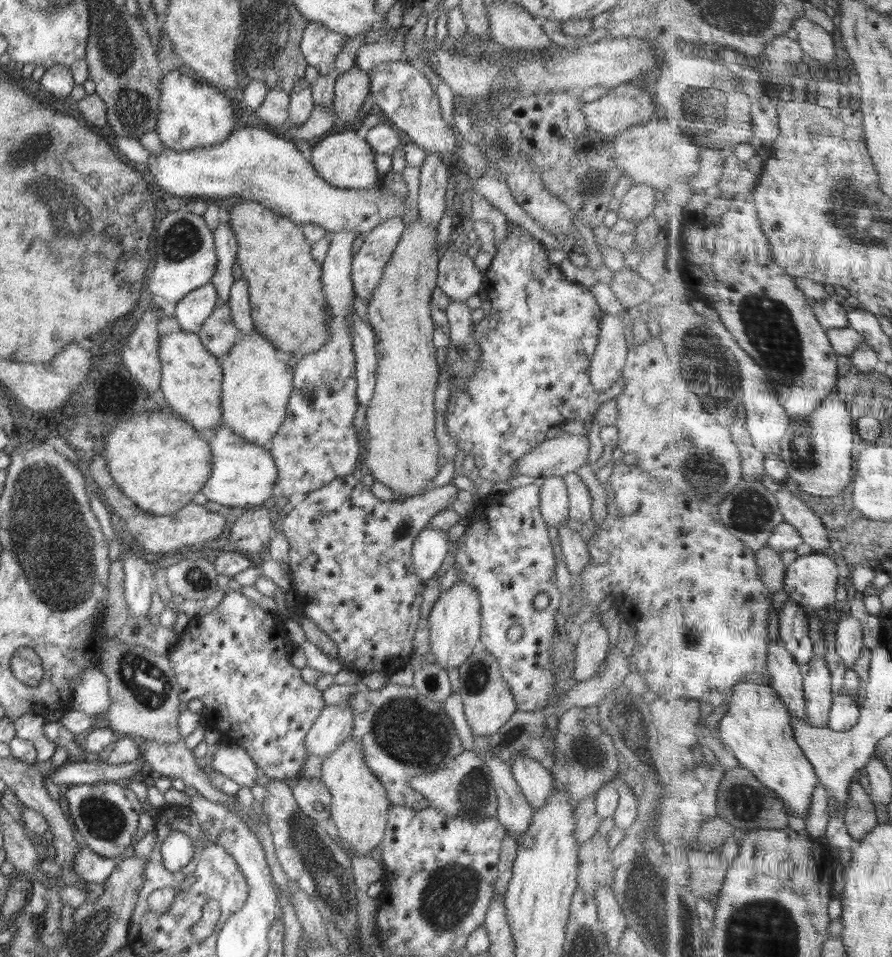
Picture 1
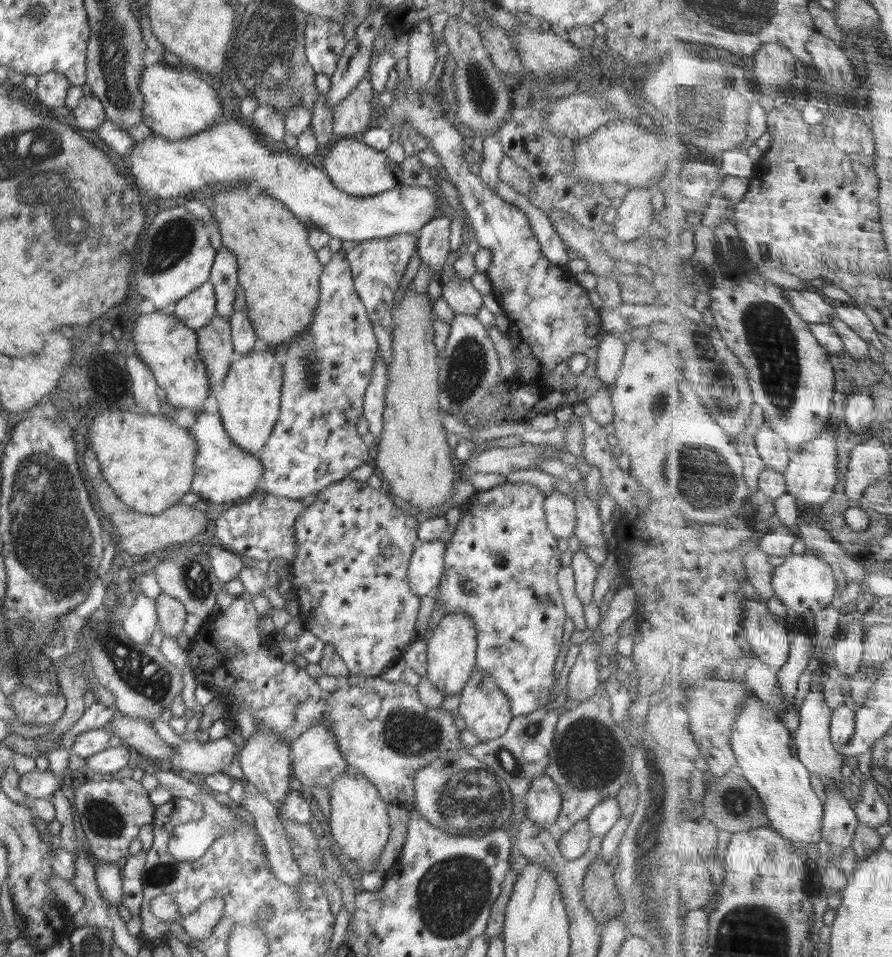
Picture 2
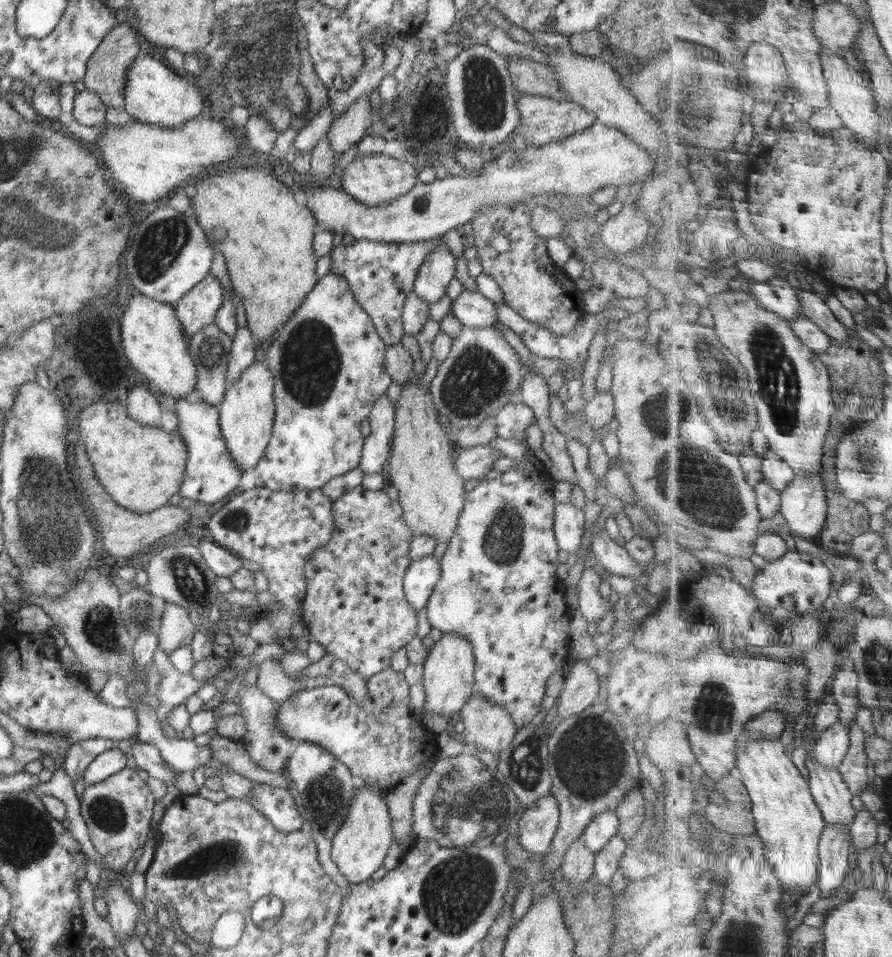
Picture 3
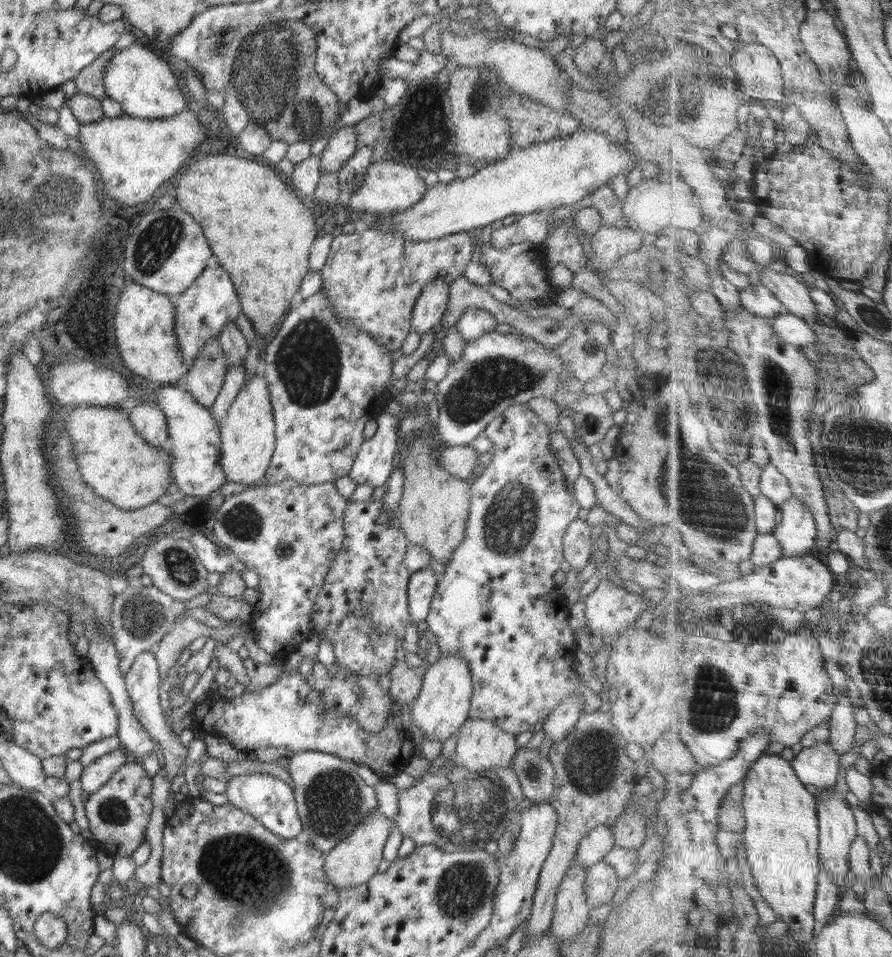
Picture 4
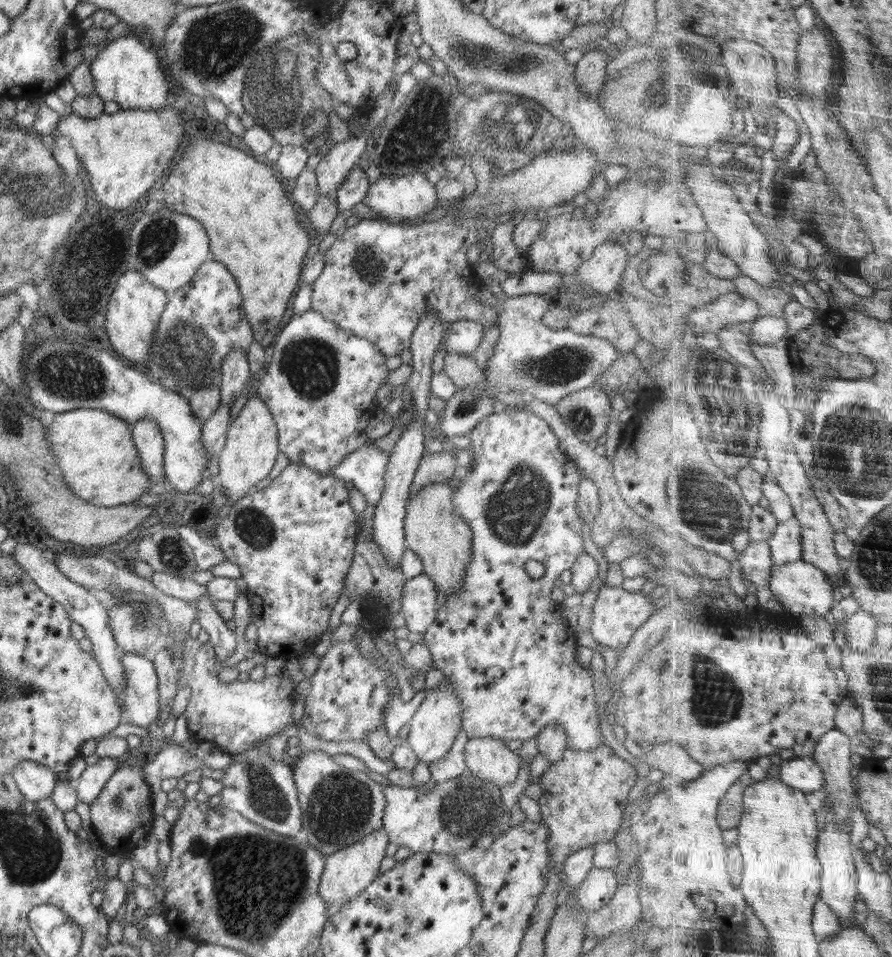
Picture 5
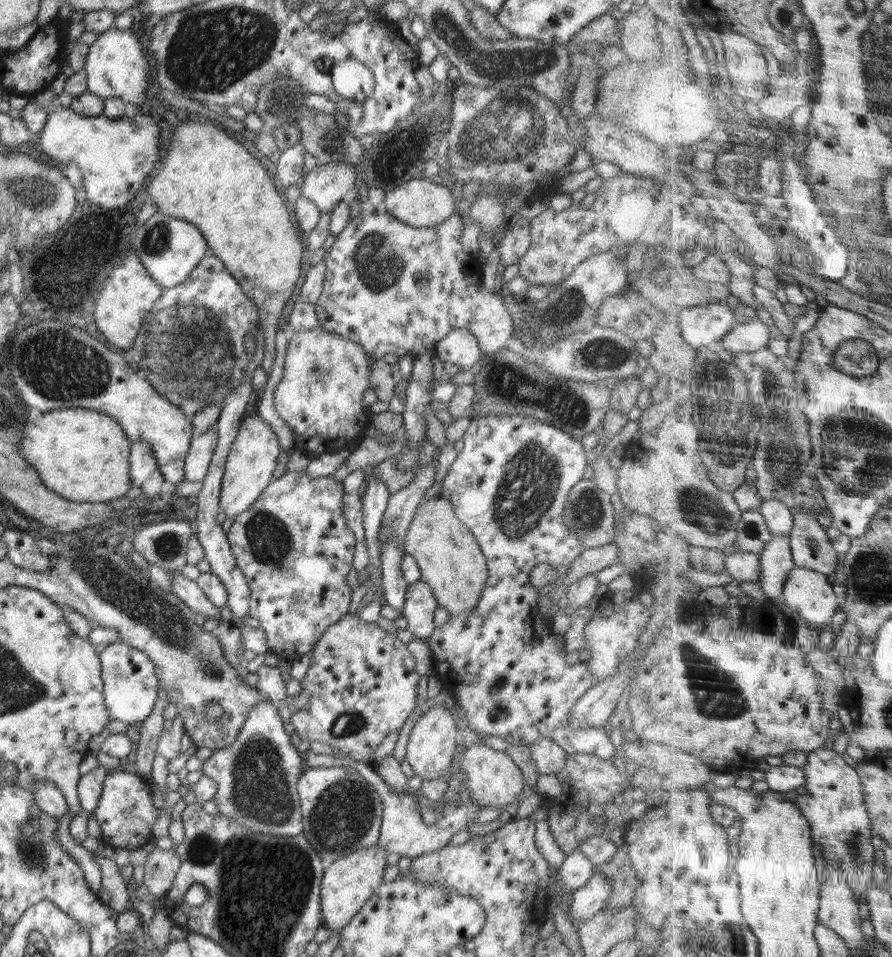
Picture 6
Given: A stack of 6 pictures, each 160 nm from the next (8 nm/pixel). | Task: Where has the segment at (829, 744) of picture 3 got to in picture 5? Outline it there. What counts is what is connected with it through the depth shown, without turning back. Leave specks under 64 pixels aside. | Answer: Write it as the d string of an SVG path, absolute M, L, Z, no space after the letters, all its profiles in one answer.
M815 757L793 758L783 762L780 770L782 777L788 786L802 790L806 793L819 791L826 785L826 774L822 766L816 762Z

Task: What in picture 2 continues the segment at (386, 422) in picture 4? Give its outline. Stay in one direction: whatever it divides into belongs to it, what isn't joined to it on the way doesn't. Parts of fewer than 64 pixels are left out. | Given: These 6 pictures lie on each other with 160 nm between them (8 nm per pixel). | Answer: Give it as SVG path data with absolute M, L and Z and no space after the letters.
M378 352L363 404L363 417L369 422L370 434L374 438L379 438L383 431L384 398L388 380L387 366Z

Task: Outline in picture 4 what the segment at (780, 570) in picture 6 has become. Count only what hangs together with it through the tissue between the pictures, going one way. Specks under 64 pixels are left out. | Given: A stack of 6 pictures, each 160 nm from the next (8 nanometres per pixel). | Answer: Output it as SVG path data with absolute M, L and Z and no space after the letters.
M794 495L780 509L783 521L776 528L774 536L784 547L784 554L800 556L813 553L817 546L819 526L811 506Z

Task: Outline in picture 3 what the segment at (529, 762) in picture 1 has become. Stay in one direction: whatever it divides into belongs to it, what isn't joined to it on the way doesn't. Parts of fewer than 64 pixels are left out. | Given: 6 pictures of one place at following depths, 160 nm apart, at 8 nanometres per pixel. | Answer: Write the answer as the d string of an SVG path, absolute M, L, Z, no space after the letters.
M551 795L542 796L526 809L518 821L519 844L534 856L551 851L551 842L559 825L559 810Z

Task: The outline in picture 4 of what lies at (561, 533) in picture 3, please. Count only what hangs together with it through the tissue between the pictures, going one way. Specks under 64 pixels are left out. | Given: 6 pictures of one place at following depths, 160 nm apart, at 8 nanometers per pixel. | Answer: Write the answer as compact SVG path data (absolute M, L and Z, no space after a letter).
M574 519L564 534L563 557L567 560L572 570L580 572L590 560L590 551L594 549L591 540L592 528L581 519Z

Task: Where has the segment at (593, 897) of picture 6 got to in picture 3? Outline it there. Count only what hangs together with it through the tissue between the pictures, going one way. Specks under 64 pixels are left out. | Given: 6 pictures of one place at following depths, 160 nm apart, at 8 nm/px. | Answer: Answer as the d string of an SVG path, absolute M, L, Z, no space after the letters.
M616 834L599 853L595 854L593 877L598 883L606 886L611 883L626 849L627 842Z

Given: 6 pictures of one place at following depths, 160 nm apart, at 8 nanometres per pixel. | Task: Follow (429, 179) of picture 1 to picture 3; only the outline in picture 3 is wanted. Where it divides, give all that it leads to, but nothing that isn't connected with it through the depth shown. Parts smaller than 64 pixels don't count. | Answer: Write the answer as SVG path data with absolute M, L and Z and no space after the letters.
M445 244L432 250L418 268L418 276L413 292L426 302L426 306L436 303L446 296L450 281L455 278L456 259Z

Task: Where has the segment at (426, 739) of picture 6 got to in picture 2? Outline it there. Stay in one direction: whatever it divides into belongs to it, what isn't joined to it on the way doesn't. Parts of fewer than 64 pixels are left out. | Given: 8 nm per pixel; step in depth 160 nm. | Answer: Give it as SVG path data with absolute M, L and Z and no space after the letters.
M458 611L446 613L439 621L432 637L427 643L427 674L432 685L444 693L452 696L462 692L476 667L477 630L469 613Z

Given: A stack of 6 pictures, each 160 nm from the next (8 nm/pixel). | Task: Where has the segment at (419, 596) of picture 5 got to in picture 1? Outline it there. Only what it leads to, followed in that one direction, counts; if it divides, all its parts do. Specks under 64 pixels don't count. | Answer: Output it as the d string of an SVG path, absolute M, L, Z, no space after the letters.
M428 523L416 536L411 550L416 576L426 584L437 576L446 553L451 548L447 533Z

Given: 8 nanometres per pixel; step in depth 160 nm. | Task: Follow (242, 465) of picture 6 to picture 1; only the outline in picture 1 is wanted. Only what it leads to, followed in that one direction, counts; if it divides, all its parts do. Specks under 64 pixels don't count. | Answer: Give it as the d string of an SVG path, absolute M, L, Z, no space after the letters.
M254 329L254 332L250 332L250 334L240 335L220 364L223 372L222 403L220 403L220 406L222 407L224 422L238 436L245 438L248 442L262 445L267 451L272 444L274 435L279 432L279 428L287 417L286 405L288 405L288 398L292 393L292 365L286 365L282 360L278 359L276 349L268 340L268 337Z

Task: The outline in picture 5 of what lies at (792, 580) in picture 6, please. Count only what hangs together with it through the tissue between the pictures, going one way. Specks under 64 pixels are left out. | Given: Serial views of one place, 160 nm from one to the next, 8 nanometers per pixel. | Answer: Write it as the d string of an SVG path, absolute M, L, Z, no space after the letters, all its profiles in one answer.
M807 560L789 562L784 566L775 566L771 576L772 592L781 600L783 610L797 617L811 616L826 619L838 600L834 599L834 588L838 581L834 580L825 570L818 568Z

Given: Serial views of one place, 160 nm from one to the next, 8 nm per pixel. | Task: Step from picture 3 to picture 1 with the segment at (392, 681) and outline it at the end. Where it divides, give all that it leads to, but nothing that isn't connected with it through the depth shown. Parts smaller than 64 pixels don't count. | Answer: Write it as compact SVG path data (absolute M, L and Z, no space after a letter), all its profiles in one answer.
M387 683L380 690L361 686L344 706L352 713L352 735L362 746L362 758L370 772L386 788L389 804L414 810L429 807L426 798L410 788L410 779L446 768L464 748L442 703L422 696L413 686Z

